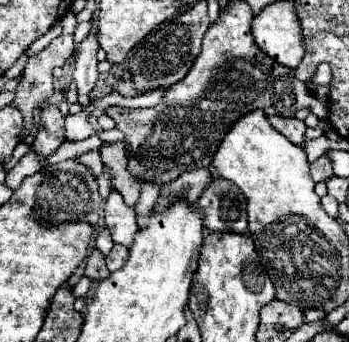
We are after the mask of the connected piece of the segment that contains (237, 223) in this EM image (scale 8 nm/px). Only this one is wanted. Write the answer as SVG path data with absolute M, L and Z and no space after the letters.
M216 176L216 180L208 186L208 192L204 192L198 200L198 206L204 208L204 226L210 232L246 234L248 232L246 204L248 200L242 194L242 190L220 176Z

